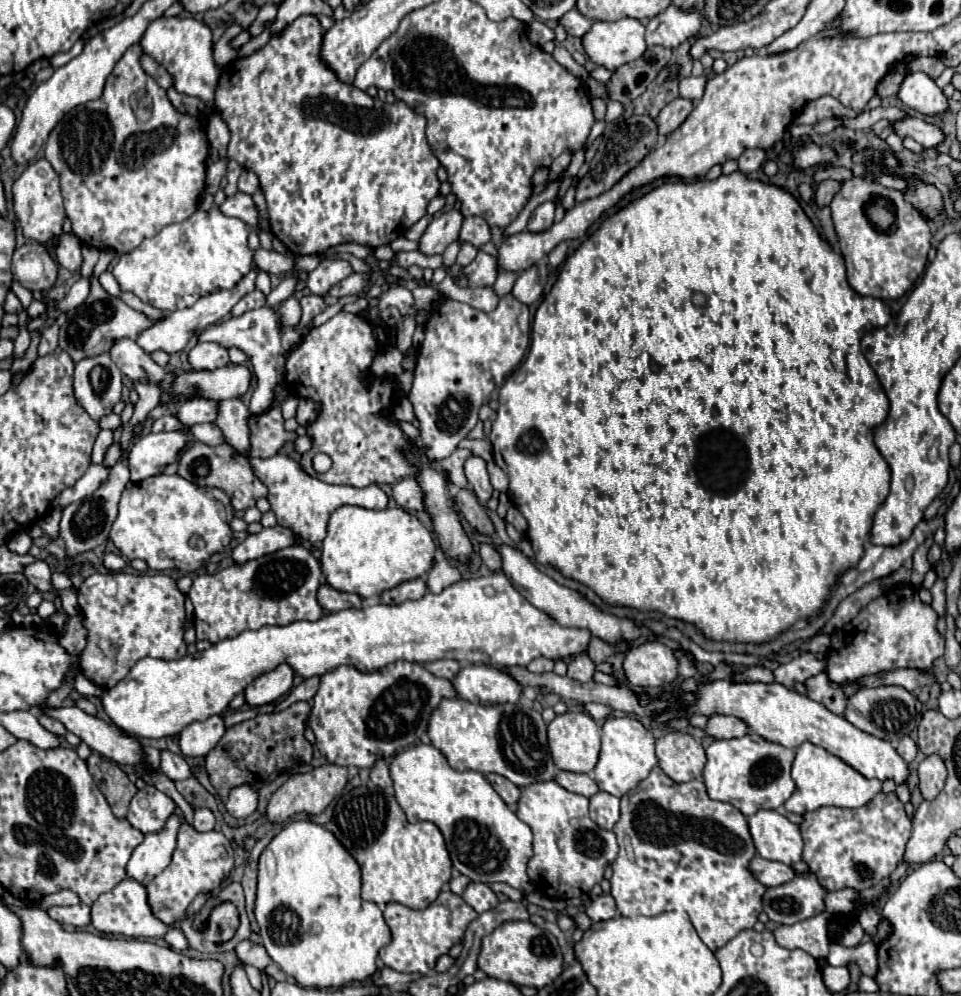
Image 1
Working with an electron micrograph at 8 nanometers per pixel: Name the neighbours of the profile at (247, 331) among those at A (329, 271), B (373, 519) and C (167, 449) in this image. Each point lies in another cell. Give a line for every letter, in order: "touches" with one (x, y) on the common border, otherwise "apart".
A: apart
B: apart
C: apart

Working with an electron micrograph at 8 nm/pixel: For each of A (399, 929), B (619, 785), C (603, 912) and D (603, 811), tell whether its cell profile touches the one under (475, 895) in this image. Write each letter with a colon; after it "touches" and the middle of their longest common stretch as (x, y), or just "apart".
A: touches (469, 905)
B: apart
C: apart
D: apart

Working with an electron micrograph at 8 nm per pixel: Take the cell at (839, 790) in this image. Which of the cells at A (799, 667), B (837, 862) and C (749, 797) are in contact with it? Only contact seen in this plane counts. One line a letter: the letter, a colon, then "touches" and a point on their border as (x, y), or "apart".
A: apart
B: touches (843, 807)
C: touches (792, 779)

